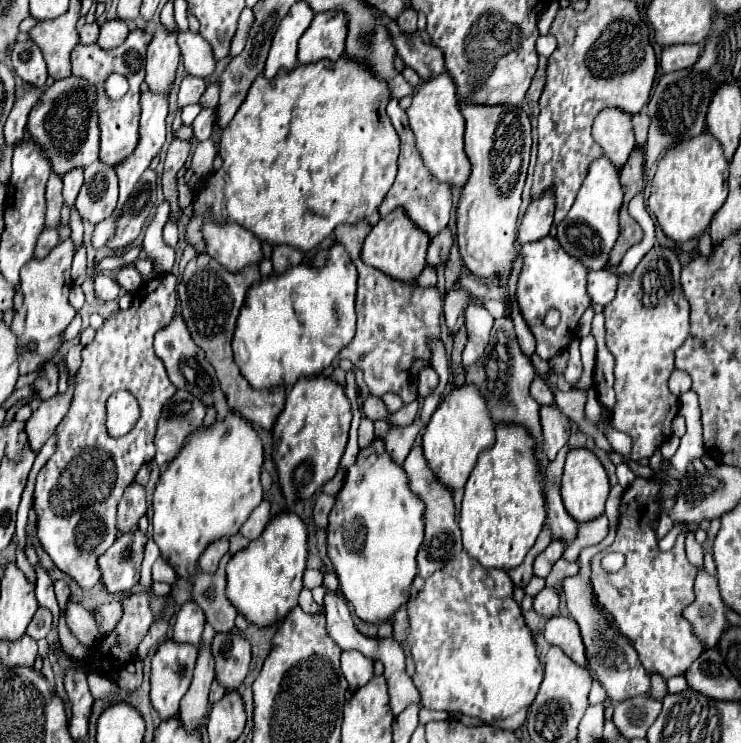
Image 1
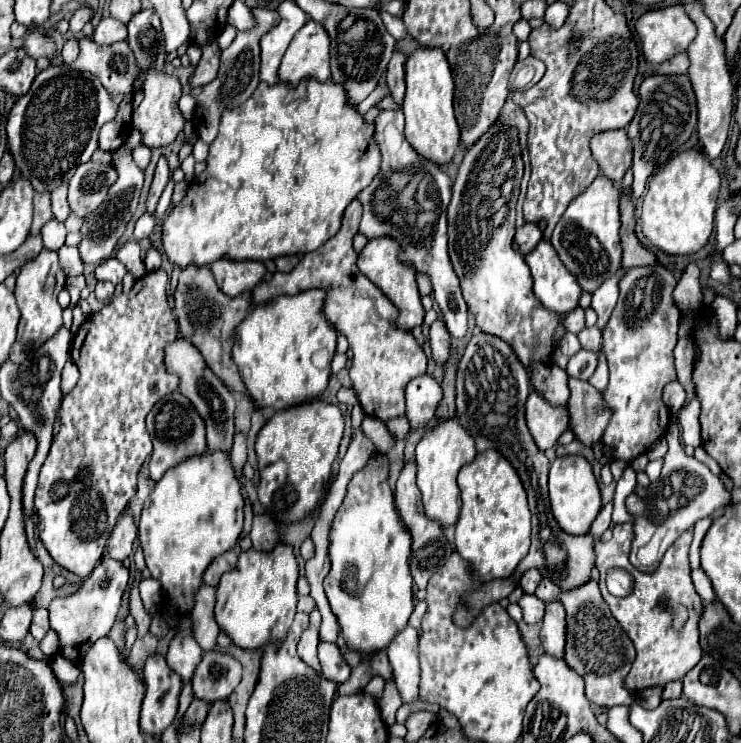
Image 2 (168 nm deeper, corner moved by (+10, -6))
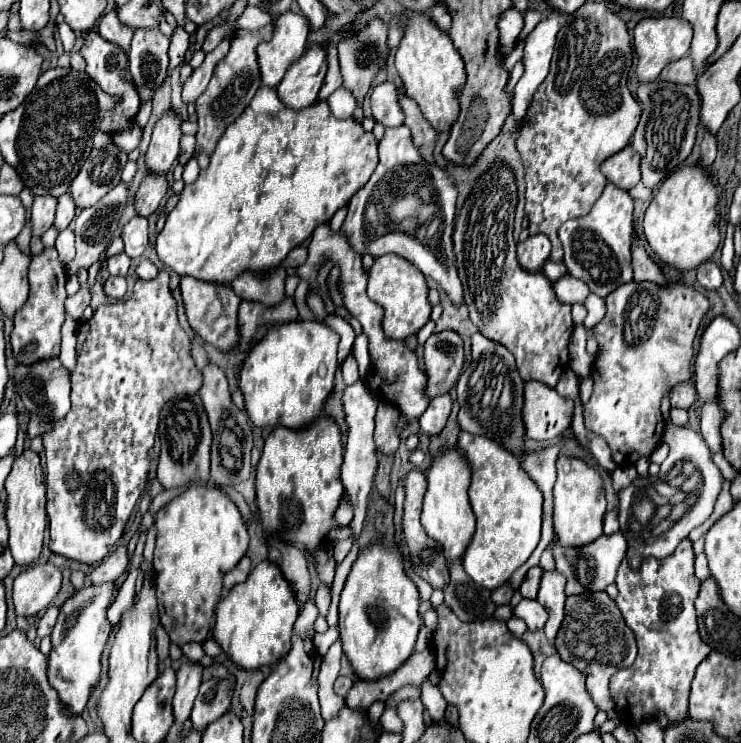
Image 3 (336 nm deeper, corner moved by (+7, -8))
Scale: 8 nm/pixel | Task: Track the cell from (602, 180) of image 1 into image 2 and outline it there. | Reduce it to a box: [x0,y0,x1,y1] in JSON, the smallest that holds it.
[550,176,620,292]

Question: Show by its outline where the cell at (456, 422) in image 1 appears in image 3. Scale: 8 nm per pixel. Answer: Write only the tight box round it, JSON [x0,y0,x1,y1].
[421,448,475,566]

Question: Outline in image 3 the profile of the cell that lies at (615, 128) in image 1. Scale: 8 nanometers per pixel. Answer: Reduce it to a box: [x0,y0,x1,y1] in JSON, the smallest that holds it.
[601,146,639,190]

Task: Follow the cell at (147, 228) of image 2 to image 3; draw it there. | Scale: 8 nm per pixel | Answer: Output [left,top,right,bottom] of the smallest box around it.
[123,216,147,258]

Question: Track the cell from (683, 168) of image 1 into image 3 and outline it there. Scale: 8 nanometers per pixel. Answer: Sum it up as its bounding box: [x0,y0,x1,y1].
[643,166,721,270]

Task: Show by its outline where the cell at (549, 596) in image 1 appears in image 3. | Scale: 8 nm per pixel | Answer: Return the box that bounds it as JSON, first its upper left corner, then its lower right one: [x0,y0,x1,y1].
[513,598,547,632]

